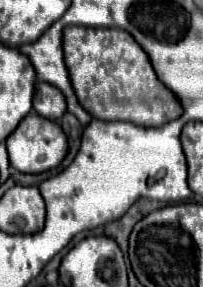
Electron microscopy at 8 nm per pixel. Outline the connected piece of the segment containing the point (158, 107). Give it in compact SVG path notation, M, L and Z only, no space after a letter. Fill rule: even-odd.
M66 27L64 61L78 101L96 119L130 121L136 125L156 127L182 115L180 101L158 81L146 51L128 31Z

